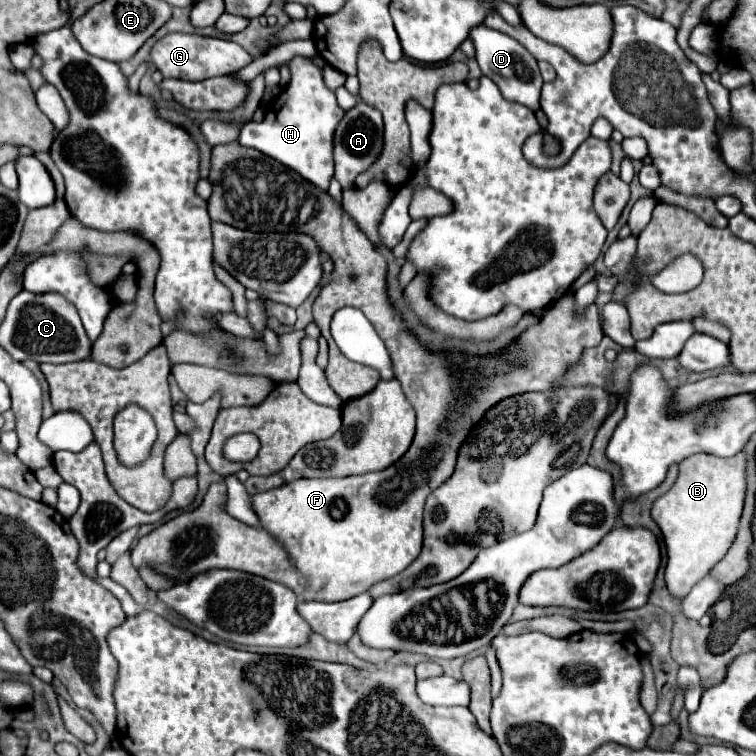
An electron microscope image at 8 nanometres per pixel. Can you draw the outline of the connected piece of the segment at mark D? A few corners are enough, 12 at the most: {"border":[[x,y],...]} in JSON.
{"border":[[487,25],[469,39],[503,97],[539,109],[543,79],[519,41]]}

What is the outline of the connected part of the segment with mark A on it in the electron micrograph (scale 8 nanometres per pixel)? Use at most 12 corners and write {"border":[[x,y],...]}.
{"border":[[347,111],[335,131],[335,179],[343,189],[383,151],[381,111]]}

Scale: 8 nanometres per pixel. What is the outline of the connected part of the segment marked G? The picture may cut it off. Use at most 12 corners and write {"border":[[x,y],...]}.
{"border":[[169,33],[151,51],[163,77],[203,81],[253,57],[235,41]]}

